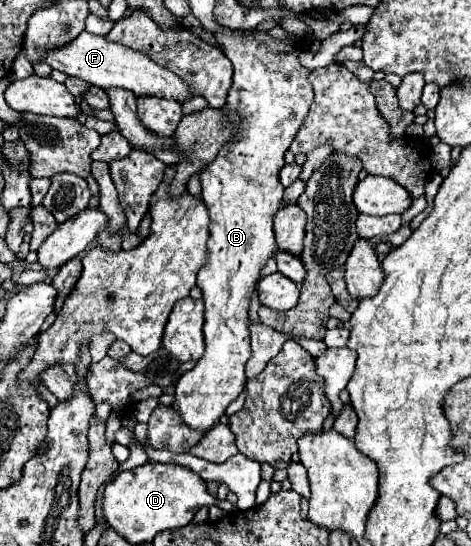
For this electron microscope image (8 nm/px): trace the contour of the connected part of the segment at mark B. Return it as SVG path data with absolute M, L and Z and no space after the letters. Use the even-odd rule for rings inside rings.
M255 30L251 38L241 38L237 34L231 36L215 36L221 44L223 54L233 64L233 84L229 88L227 102L223 106L229 122L229 114L237 118L237 134L235 138L225 142L221 150L217 152L215 160L207 164L199 174L201 190L203 190L203 202L211 216L211 236L207 240L207 262L197 272L197 286L203 290L203 302L205 302L205 354L195 364L193 370L185 372L175 388L175 402L171 408L179 412L181 420L199 432L207 432L213 428L219 418L225 414L227 406L243 392L247 376L245 376L245 364L251 358L249 348L249 296L255 288L255 282L259 278L261 266L267 262L267 258L275 252L275 236L273 236L273 216L281 208L283 200L283 184L279 182L279 172L285 166L283 154L289 150L289 144L293 142L311 102L313 102L313 90L307 80L309 72L303 68L297 60L297 54L301 48L287 44L283 40L271 38L267 32Z

